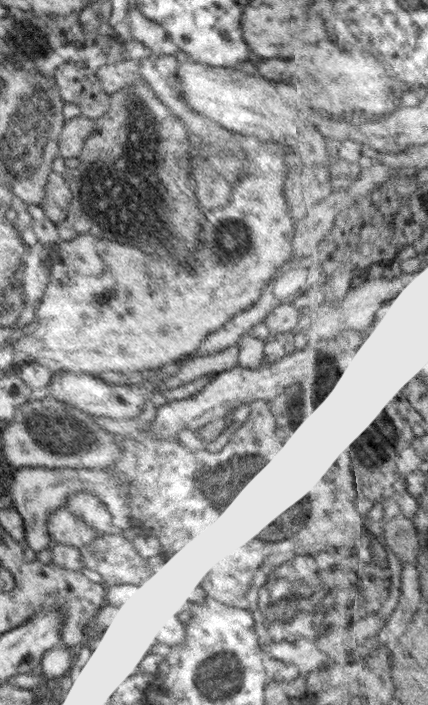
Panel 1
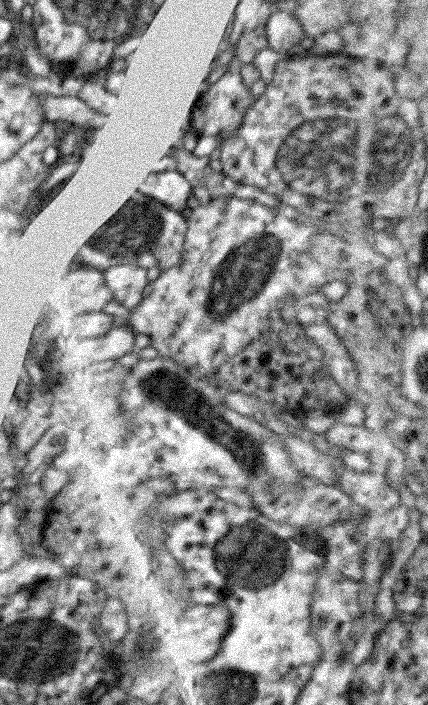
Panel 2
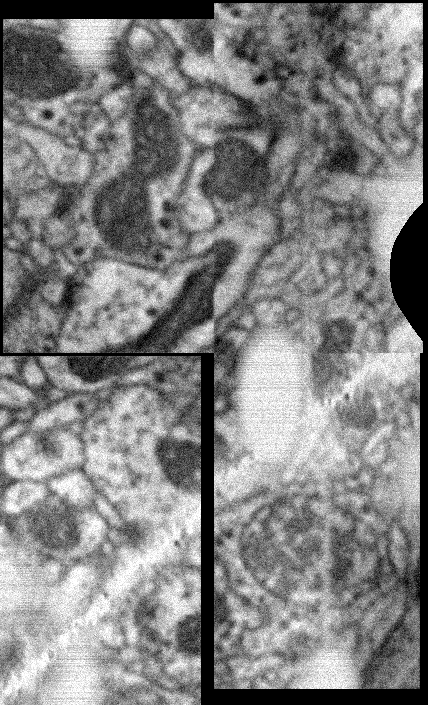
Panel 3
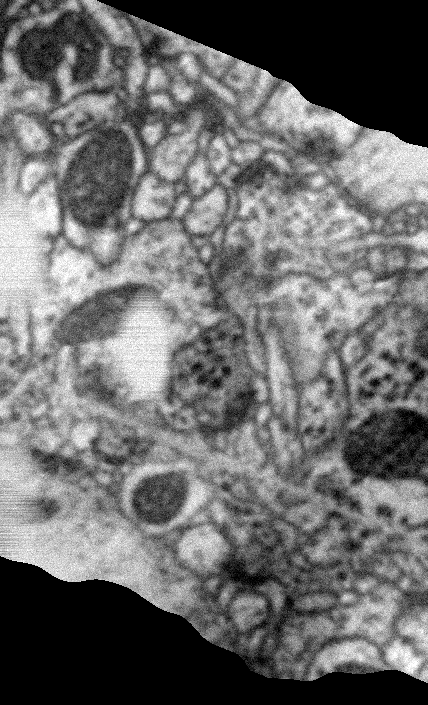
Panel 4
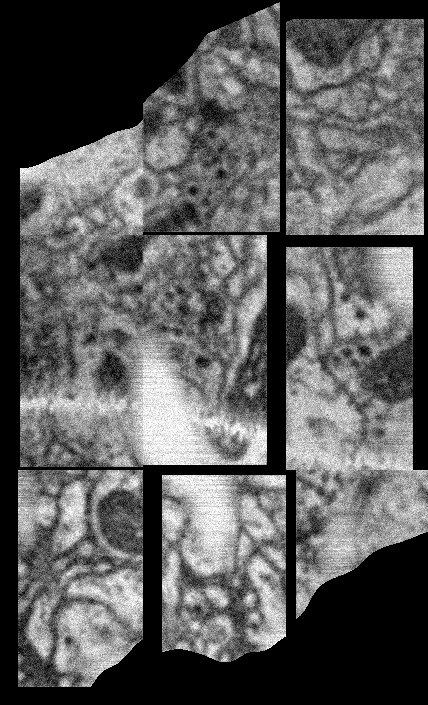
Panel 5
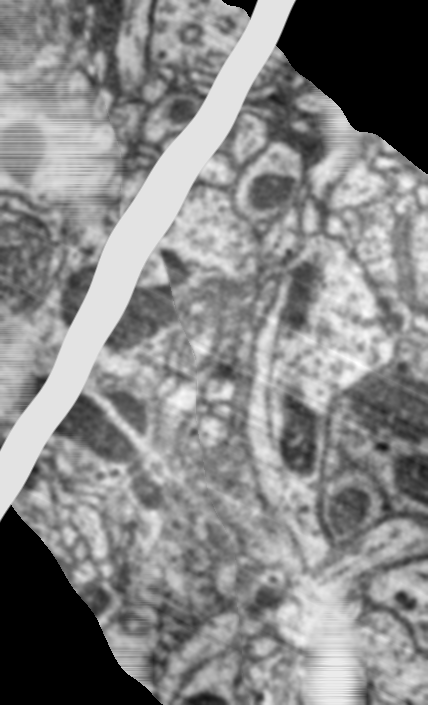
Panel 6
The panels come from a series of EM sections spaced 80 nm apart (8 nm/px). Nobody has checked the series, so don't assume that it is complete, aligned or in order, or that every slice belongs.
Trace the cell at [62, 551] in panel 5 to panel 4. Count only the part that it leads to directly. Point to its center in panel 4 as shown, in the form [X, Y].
[42, 208]

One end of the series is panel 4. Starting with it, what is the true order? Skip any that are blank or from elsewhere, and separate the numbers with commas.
4, 2, 5, 3, 6, 1

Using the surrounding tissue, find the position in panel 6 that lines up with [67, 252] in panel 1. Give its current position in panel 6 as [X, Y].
[385, 335]

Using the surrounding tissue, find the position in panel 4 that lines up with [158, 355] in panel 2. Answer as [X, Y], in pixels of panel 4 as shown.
[203, 260]

